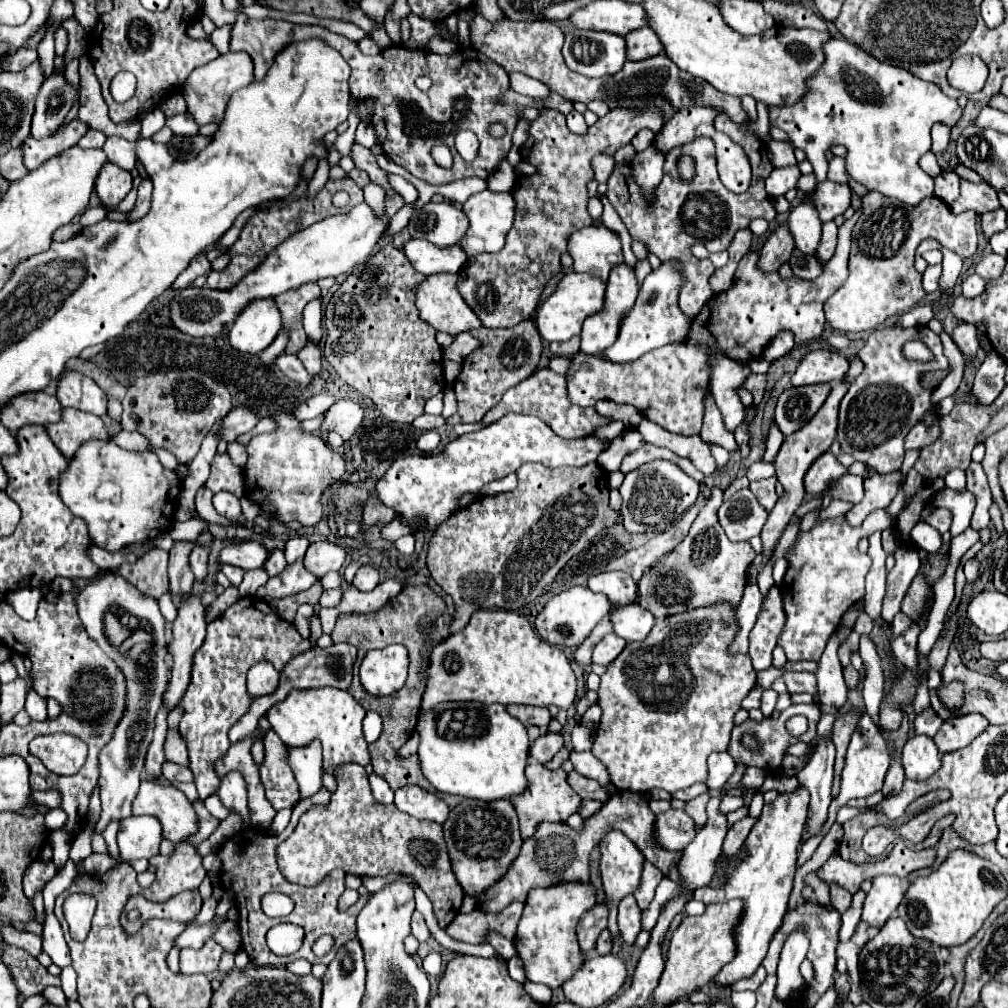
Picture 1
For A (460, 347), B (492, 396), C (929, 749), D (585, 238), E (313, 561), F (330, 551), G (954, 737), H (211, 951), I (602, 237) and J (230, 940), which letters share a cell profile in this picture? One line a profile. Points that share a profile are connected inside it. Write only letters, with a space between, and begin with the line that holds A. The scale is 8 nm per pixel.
A
B
C
D I
E F
G
H
J

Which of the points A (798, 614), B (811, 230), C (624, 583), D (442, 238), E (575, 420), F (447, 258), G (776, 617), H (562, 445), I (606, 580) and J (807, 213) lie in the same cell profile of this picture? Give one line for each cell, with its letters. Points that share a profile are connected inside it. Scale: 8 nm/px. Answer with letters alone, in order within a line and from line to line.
A
B J
C I
D
E
F
G
H

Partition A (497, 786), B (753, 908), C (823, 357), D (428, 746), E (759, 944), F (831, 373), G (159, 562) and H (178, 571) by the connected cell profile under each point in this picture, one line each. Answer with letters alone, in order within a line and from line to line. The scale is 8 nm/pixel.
A D
B E
C F
G
H

